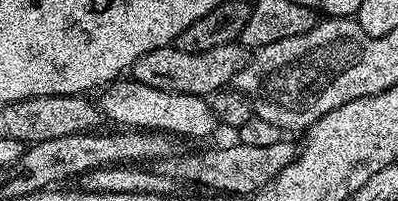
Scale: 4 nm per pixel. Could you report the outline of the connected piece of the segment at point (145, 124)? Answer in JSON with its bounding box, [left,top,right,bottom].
[98,79,218,139]

